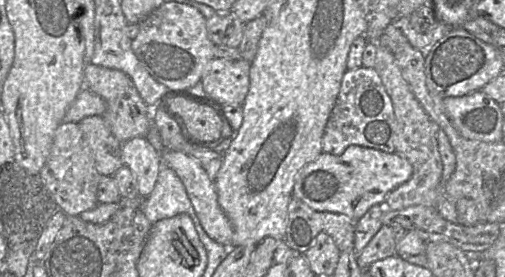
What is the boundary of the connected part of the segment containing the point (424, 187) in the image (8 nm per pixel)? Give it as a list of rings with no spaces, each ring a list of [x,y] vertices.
[[[377,47],[375,67],[387,94],[391,98],[395,113],[393,144],[395,153],[404,157],[412,165],[409,180],[391,191],[384,201],[386,208],[400,210],[410,206],[435,207],[441,191],[442,161],[438,152],[438,125],[429,117],[418,102],[408,83],[403,78],[393,54],[386,47]]]

